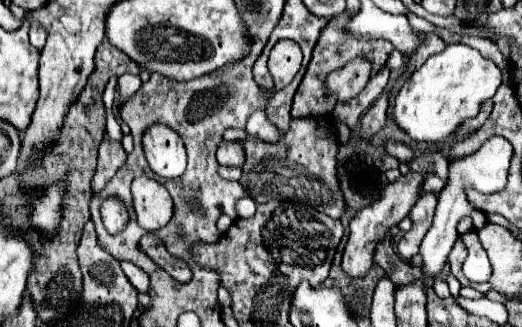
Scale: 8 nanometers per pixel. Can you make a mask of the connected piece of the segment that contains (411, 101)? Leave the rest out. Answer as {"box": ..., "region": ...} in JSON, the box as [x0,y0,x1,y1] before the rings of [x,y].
{"box":[393,44,501,142],"region":[[[451,44],[443,52],[429,56],[401,86],[395,96],[393,122],[415,142],[445,142],[461,122],[473,118],[481,104],[493,98],[501,82],[501,70],[491,60],[485,60],[479,50],[467,44]]]}

